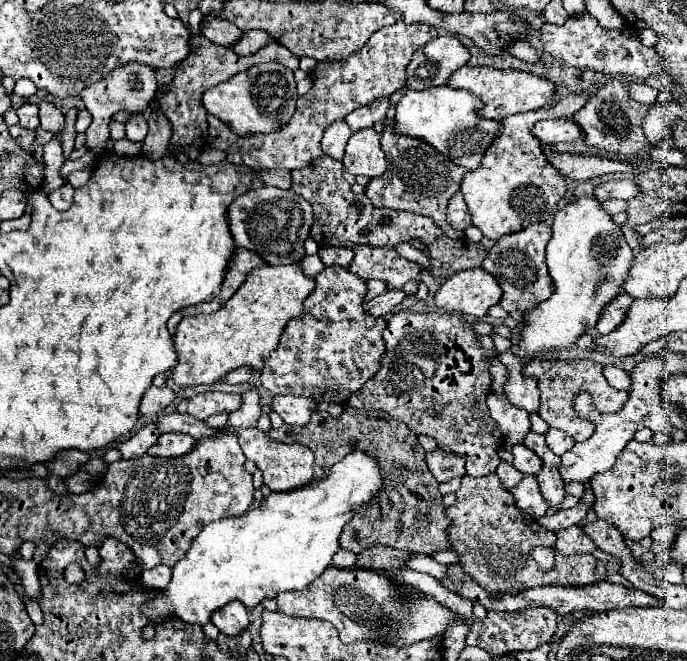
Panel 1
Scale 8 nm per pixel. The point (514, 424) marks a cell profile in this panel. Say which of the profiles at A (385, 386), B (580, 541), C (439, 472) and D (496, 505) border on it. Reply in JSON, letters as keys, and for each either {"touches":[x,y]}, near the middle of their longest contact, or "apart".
{"A":{"touches":[492,418]},"B":"apart","C":"apart","D":"apart"}

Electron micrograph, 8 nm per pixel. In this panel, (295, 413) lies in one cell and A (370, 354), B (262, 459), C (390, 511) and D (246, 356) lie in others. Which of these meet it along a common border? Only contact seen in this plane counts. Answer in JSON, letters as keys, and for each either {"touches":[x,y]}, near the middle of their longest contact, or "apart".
{"A":{"touches":[297,396]},"B":"apart","C":{"touches":[300,425]},"D":"apart"}

